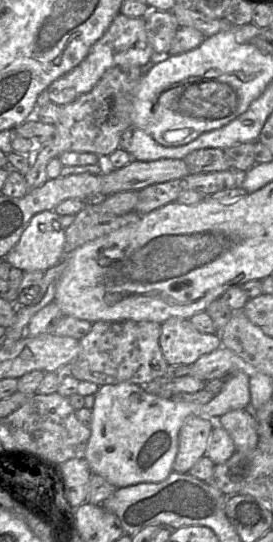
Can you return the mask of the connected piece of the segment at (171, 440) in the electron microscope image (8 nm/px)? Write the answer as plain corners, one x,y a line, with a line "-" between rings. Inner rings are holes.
249,369
233,372
225,379
221,392
206,404
159,397
134,383
99,386
94,394
91,435
85,452
92,473
104,477
116,488
164,481
173,471
179,431
189,415
216,421
232,410
250,408
250,372

